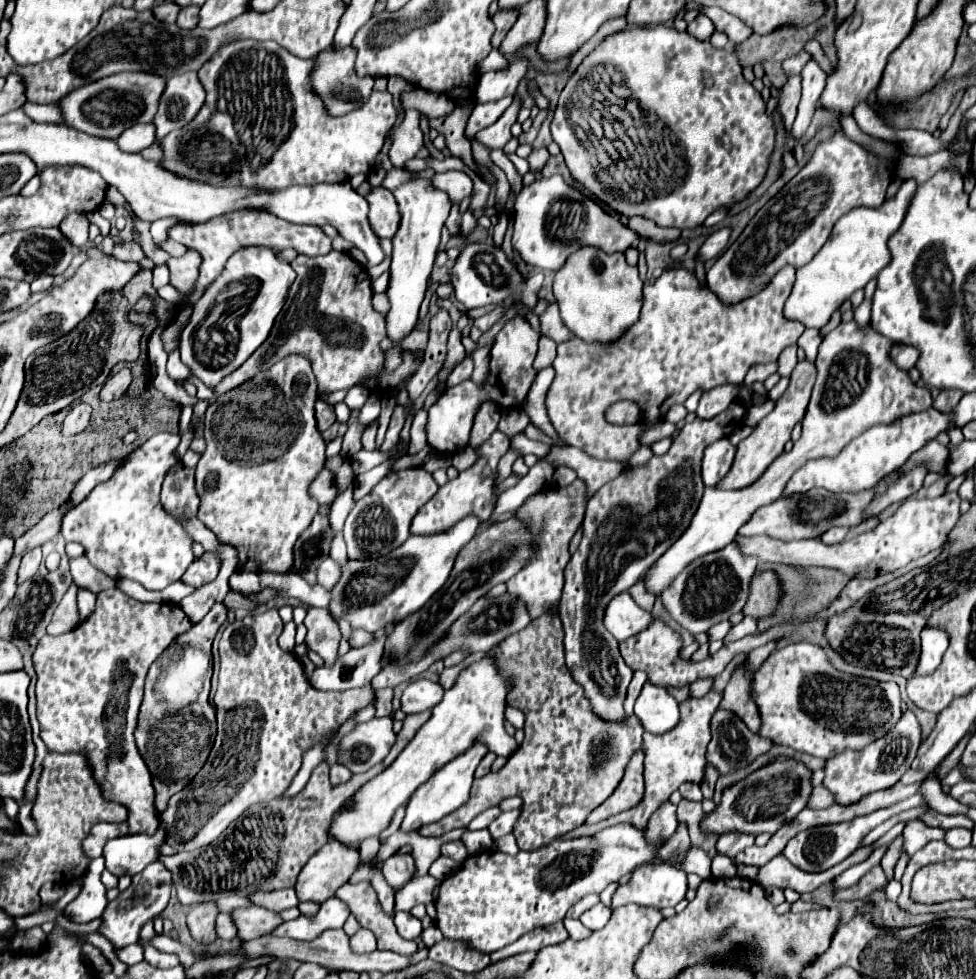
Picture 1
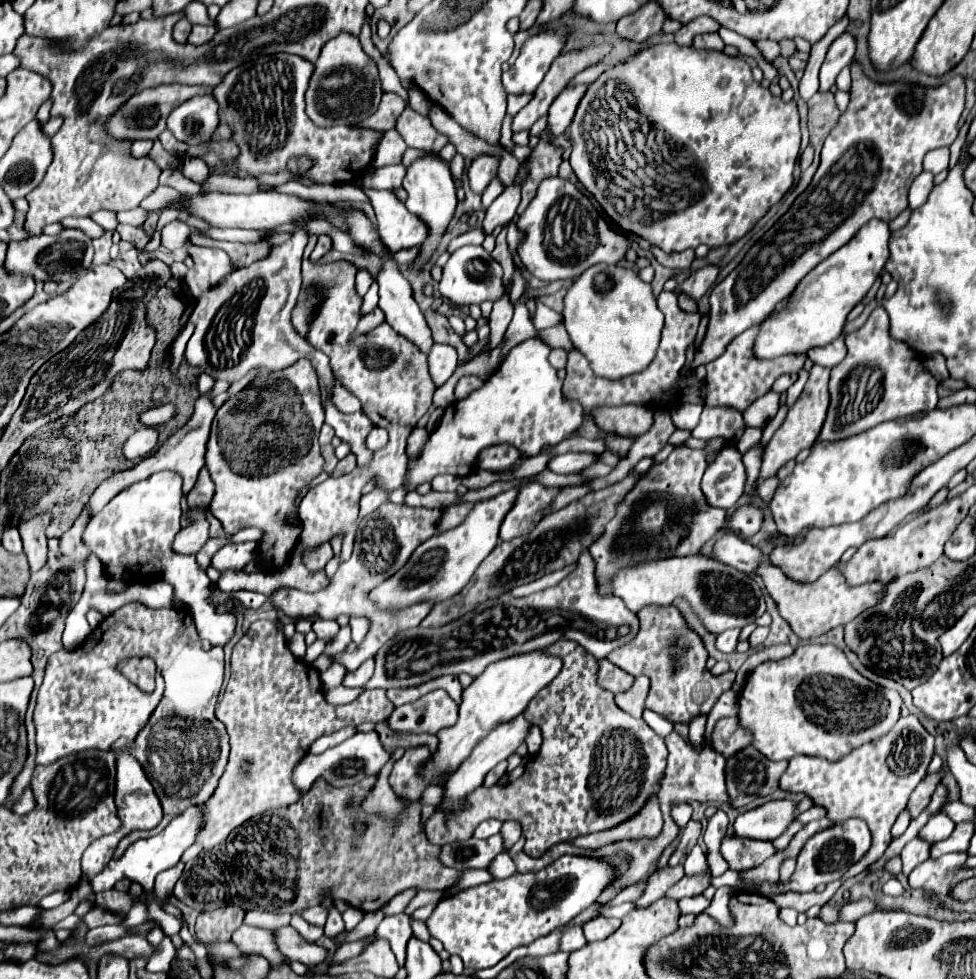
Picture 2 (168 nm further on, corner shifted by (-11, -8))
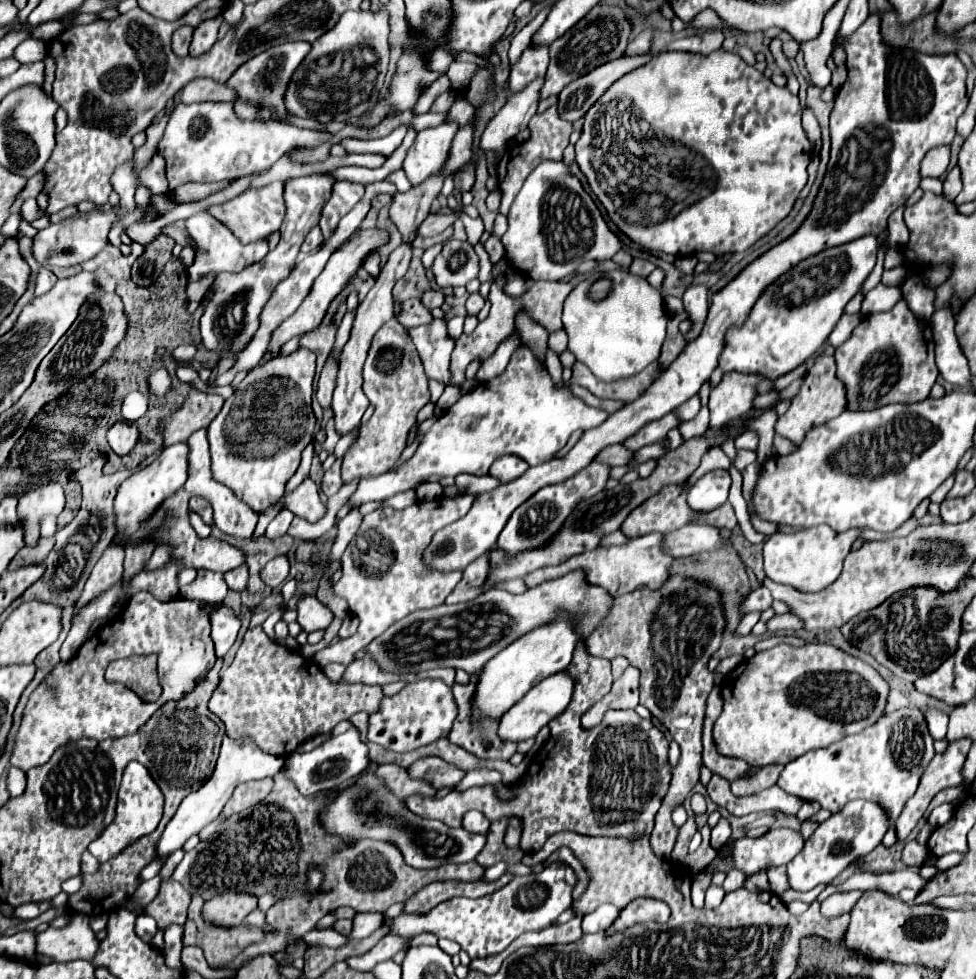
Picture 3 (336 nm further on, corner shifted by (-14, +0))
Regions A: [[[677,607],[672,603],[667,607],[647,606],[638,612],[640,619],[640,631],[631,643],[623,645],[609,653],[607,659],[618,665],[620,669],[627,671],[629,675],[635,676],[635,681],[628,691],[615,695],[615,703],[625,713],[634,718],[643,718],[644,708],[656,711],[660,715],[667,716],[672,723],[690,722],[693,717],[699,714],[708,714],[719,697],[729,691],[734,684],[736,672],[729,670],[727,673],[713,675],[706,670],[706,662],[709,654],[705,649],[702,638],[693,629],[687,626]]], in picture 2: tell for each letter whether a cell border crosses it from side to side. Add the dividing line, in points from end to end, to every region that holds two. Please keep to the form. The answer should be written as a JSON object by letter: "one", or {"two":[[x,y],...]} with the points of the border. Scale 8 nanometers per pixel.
{"A":{"two":[[635,676],[644,675],[649,680],[649,690],[644,701],[645,707]]}}

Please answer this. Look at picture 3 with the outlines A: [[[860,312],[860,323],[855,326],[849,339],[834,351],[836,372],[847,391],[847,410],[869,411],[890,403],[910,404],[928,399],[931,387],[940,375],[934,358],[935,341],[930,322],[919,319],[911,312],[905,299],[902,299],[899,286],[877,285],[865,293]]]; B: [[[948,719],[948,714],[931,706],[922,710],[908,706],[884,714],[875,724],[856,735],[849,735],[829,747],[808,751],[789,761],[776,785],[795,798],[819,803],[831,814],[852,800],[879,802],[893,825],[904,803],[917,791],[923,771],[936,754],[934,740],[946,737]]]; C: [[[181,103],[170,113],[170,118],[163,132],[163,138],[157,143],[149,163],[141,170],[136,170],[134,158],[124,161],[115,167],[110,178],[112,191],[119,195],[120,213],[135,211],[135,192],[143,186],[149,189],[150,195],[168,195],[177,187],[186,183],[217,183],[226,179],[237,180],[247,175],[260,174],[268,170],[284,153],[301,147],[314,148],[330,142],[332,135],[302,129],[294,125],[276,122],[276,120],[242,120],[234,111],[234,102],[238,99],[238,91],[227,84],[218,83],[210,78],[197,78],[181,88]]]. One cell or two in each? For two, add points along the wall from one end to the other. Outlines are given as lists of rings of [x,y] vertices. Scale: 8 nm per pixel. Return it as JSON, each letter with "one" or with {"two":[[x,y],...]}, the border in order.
{"A":{"two":[[901,297],[887,310],[871,312],[862,316]]},"B":{"two":[[922,710],[928,733],[934,739]]},"C":{"two":[[233,102],[200,101],[188,104],[181,103]]}}

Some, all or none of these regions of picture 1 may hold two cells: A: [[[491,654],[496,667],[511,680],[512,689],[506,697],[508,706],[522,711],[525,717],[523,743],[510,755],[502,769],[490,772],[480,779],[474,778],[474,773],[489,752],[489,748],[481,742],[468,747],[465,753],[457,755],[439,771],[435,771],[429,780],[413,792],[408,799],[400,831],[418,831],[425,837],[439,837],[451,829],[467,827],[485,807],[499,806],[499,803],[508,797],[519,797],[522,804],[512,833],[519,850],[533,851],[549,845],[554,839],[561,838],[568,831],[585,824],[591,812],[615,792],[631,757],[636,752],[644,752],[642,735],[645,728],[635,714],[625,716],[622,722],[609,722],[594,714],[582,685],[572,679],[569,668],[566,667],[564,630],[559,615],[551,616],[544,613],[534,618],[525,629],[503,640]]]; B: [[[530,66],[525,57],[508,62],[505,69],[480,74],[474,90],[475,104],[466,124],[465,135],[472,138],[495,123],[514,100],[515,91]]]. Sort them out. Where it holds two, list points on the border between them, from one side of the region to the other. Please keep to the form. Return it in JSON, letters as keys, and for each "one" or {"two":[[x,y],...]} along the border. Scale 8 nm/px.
{"A":{"two":[[474,778],[469,789],[469,796],[463,804],[448,815],[423,825],[417,830]]},"B":{"two":[[513,96],[507,95],[496,100],[475,103]]}}

